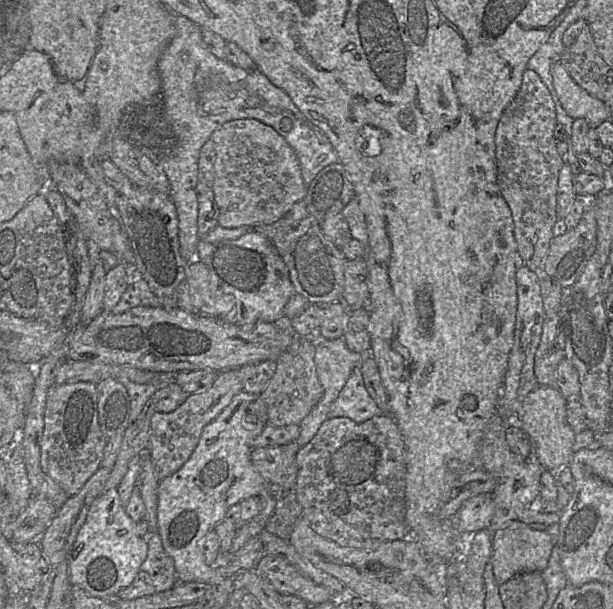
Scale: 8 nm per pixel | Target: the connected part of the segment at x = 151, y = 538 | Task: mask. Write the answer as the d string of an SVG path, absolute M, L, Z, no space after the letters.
M157 532L147 534L147 557L140 566L140 571L147 572L153 581L156 592L170 589L177 583L173 559L163 548Z

